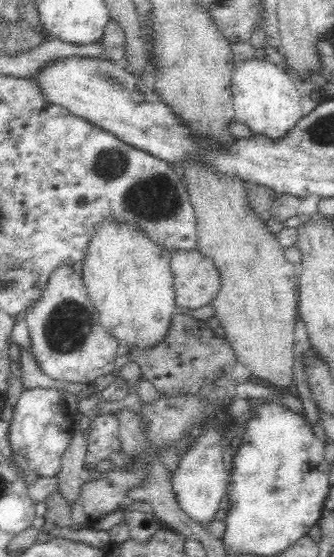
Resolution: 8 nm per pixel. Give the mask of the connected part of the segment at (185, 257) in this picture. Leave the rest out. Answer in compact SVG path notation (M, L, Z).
M195 248L172 253L170 268L174 279L177 310L197 310L212 305L219 295L220 275L215 262Z

